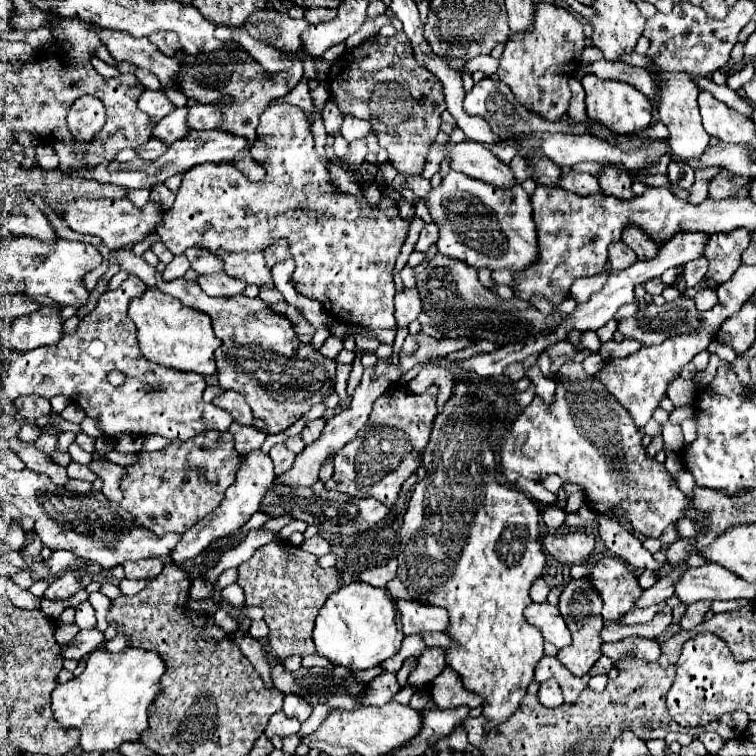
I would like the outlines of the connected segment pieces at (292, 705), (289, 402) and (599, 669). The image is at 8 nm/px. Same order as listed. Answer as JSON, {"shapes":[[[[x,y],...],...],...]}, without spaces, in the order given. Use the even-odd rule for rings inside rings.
{"shapes":[[[[285,695],[283,711],[287,717],[297,717],[299,721],[305,721],[311,715],[313,707],[305,699],[299,699],[299,695]]],[[[131,247],[117,249],[115,259],[123,271],[137,275],[149,287],[157,287],[161,293],[173,295],[183,305],[191,305],[191,308],[203,311],[211,318],[215,335],[225,343],[223,349],[227,349],[217,351],[215,357],[219,385],[223,389],[233,389],[245,397],[253,409],[253,425],[257,429],[263,429],[267,433],[281,433],[305,413],[309,413],[313,405],[323,403],[333,393],[335,361],[323,357],[311,345],[299,343],[291,331],[291,323],[287,323],[283,317],[271,315],[259,297],[249,299],[245,295],[235,295],[217,299],[203,293],[195,281],[163,281],[161,273],[145,263],[141,255],[135,255]],[[187,289],[195,289],[191,299],[187,297]]],[[[605,655],[603,657],[599,657],[599,661],[591,667],[591,671],[589,671],[589,675],[593,677],[593,675],[601,675],[601,673],[609,673],[613,669],[613,661],[611,659],[607,659]]]]}

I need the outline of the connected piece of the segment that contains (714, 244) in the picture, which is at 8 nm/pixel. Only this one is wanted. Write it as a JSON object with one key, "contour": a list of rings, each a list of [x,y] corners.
{"contour":[[[735,229],[729,233],[713,233],[711,243],[707,243],[707,259],[709,269],[705,273],[707,281],[715,285],[725,283],[733,277],[733,273],[741,265],[741,253],[749,247],[751,233],[743,229]]]}

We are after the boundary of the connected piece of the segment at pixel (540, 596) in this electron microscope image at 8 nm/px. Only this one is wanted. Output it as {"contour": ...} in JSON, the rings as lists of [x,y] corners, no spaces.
{"contour":[[[539,577],[539,583],[537,585],[531,585],[531,599],[535,601],[535,603],[543,603],[543,601],[547,601],[547,593],[549,593],[549,583],[543,579],[543,577]]]}

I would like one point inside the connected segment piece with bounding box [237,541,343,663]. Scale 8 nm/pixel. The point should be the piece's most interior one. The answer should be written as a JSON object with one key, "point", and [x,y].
{"point":[291,593]}

